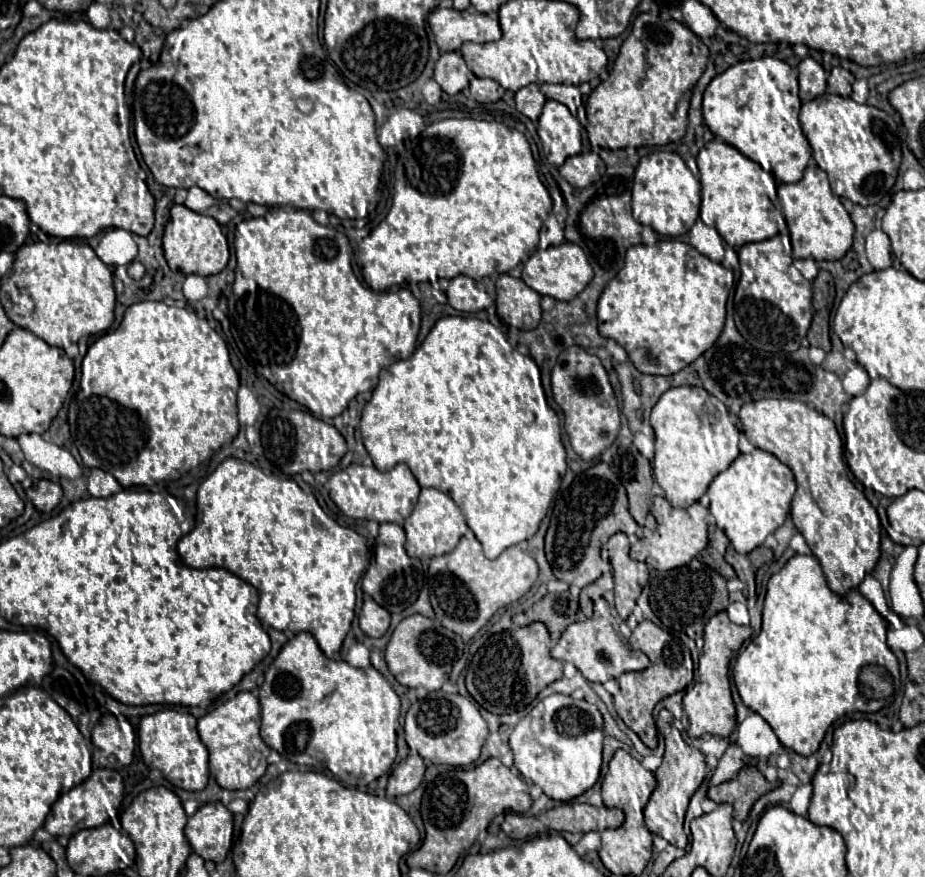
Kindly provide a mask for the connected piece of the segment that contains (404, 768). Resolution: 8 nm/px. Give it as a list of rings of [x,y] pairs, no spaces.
[[[411,753],[407,759],[403,759],[389,775],[387,783],[387,797],[397,797],[397,795],[407,795],[413,793],[421,779],[425,775],[425,763],[417,753]]]

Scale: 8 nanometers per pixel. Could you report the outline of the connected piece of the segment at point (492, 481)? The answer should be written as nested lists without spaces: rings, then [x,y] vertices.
[[[455,315],[455,317],[439,319],[433,325],[433,329],[429,331],[429,335],[425,337],[425,341],[415,349],[415,353],[409,359],[397,361],[391,367],[381,371],[379,383],[373,391],[373,397],[369,399],[369,403],[363,409],[360,422],[363,445],[369,451],[373,465],[379,471],[389,471],[397,463],[405,463],[413,471],[413,475],[415,475],[415,479],[419,481],[421,487],[435,487],[435,489],[451,495],[451,498],[462,509],[463,515],[467,519],[467,525],[471,527],[475,537],[481,541],[483,551],[489,559],[497,559],[507,547],[517,545],[517,543],[521,543],[521,541],[525,541],[525,539],[529,539],[537,533],[543,517],[545,517],[559,491],[561,477],[565,475],[567,469],[566,450],[561,443],[559,417],[553,411],[553,407],[549,405],[541,381],[541,370],[531,357],[521,355],[515,349],[505,349],[495,339],[497,333],[499,331],[495,327],[491,327],[489,321],[479,321],[479,319],[469,317],[469,315]]]

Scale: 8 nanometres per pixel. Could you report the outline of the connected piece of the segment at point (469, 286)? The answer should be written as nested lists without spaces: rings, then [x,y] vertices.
[[[465,275],[453,277],[449,281],[447,299],[453,309],[463,311],[463,313],[477,313],[477,311],[487,309],[493,303],[493,299],[487,295],[485,287]]]

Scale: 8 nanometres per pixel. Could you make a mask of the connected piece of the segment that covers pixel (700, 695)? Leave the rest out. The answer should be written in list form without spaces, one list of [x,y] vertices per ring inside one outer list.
[[[717,613],[709,619],[705,625],[705,645],[703,645],[697,676],[697,683],[693,684],[693,689],[685,691],[683,697],[683,709],[689,717],[689,737],[701,737],[703,733],[709,735],[719,735],[719,737],[729,737],[731,731],[735,729],[735,705],[731,699],[731,683],[729,683],[729,659],[733,653],[739,651],[745,639],[751,637],[751,627],[741,627],[729,621],[727,613]]]

